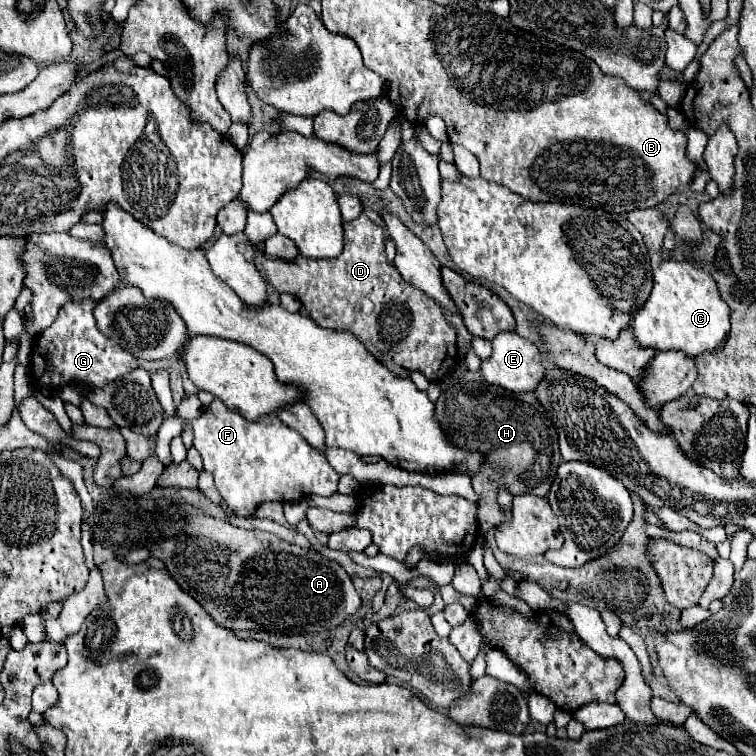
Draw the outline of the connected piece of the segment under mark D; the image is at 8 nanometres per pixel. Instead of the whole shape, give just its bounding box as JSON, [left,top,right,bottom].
[254,214,456,382]

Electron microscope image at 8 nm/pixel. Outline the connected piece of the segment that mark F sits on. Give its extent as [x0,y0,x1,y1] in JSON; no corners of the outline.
[190,400,340,516]

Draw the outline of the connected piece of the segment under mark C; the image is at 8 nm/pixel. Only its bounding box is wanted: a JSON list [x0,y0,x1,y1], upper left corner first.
[630,260,730,358]

